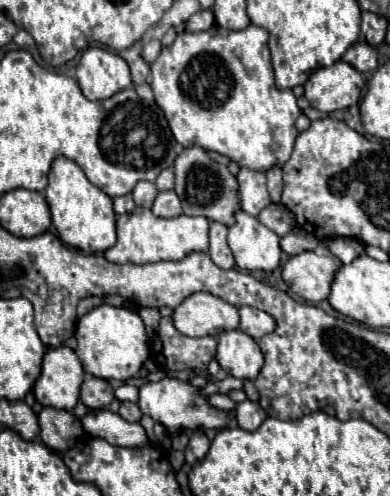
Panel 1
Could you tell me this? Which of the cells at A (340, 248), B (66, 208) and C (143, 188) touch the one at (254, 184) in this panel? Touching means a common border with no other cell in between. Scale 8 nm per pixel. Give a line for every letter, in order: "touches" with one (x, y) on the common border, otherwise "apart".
A: apart
B: apart
C: apart

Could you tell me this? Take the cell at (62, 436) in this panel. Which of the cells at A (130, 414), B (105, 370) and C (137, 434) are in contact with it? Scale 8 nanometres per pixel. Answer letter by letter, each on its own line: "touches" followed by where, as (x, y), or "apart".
A: apart
B: apart
C: touches (82, 426)

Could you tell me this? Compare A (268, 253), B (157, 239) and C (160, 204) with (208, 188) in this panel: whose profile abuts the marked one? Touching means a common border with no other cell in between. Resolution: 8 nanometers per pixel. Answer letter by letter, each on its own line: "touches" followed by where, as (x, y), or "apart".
A: touches (235, 220)
B: touches (197, 215)
C: touches (179, 200)

